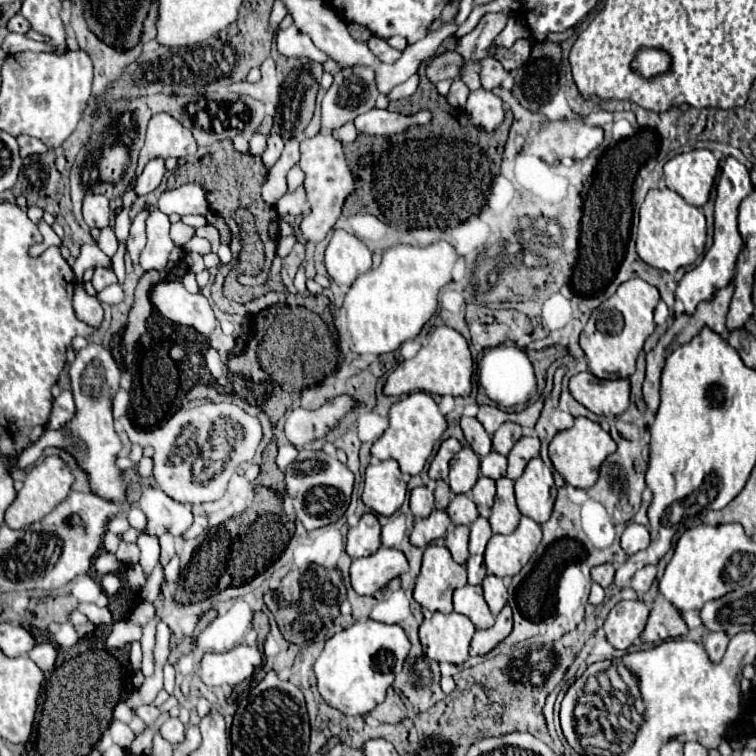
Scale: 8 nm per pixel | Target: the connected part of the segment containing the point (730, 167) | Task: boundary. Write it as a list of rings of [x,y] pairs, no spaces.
[[[728,156],[722,164],[722,172],[718,178],[718,186],[716,186],[716,200],[714,200],[714,244],[712,248],[704,254],[704,260],[690,272],[684,274],[684,278],[680,280],[678,288],[676,288],[676,300],[680,300],[684,304],[684,312],[692,314],[698,306],[698,302],[702,300],[710,300],[712,294],[718,288],[724,288],[732,276],[734,276],[734,268],[736,268],[736,258],[742,250],[742,238],[738,232],[738,206],[740,202],[752,192],[752,182],[750,182],[750,172],[744,164],[740,164],[736,158]]]

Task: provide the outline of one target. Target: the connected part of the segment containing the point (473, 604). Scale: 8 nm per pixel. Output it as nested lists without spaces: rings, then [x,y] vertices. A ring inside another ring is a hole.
[[[466,584],[458,588],[454,592],[454,612],[468,616],[476,628],[490,628],[494,624],[494,616],[482,596],[482,586]]]

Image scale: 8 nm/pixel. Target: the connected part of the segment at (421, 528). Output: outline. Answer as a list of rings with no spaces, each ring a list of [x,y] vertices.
[[[434,510],[428,518],[416,520],[414,530],[410,534],[410,542],[414,546],[426,548],[430,542],[442,538],[450,526],[452,526],[452,520],[450,520],[448,512],[446,510]]]

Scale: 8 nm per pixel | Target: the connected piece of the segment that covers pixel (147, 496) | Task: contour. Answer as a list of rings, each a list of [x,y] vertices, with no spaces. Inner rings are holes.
[[[144,488],[140,498],[140,508],[146,514],[148,522],[144,530],[130,528],[122,534],[124,542],[136,542],[140,534],[160,536],[170,532],[172,536],[180,538],[192,524],[192,512],[188,504],[178,504],[160,488]]]

